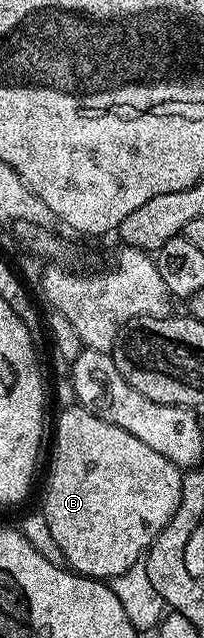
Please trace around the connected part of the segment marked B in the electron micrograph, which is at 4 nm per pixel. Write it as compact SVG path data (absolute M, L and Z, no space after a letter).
M71 404L68 410L63 410L59 414L59 419L55 422L55 451L51 454L51 475L47 478L47 495L43 498L41 511L48 521L49 530L53 534L53 540L61 550L64 563L76 574L83 575L84 578L97 578L100 580L110 580L121 576L129 568L133 568L135 562L140 561L146 555L148 548L153 544L153 540L169 524L173 512L177 512L177 504L181 500L181 488L183 487L184 471L172 464L161 452L153 452L149 444L137 440L137 436L129 436L125 428L117 428L117 424L101 420L93 416L85 407L78 404Z

